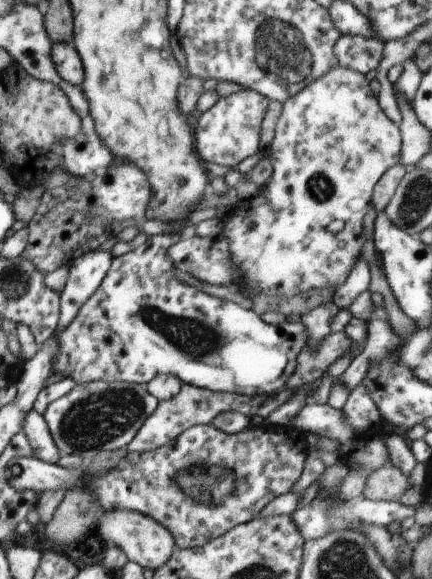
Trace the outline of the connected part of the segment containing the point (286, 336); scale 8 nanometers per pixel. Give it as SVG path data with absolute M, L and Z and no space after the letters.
M173 232L150 236L137 250L113 258L96 293L80 308L76 319L61 331L61 352L53 361L53 373L66 373L77 384L93 381L147 384L159 375L169 375L183 384L250 397L274 395L285 388L285 382L296 371L300 352L307 344L306 328L300 322L292 322L289 326L266 324L250 305L220 300L180 282L176 278L176 266L167 253L168 248L185 235Z

